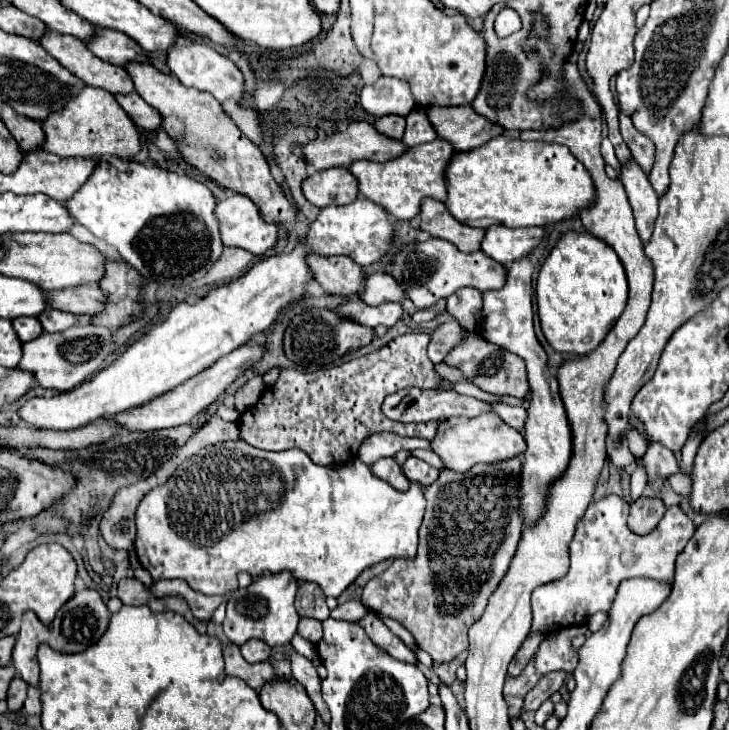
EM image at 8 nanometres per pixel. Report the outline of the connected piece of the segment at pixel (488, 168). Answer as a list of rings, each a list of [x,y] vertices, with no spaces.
[[[507,135],[491,139],[491,143],[475,147],[467,153],[455,153],[447,167],[447,191],[449,197],[445,205],[451,215],[469,227],[481,229],[491,225],[545,227],[579,215],[595,201],[595,187],[589,171],[571,155],[567,147],[543,141],[521,141]]]

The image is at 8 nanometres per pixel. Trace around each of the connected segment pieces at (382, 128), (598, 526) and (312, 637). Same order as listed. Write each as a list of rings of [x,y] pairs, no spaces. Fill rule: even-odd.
[[[385,115],[385,117],[379,117],[375,121],[375,127],[379,133],[387,135],[387,137],[393,137],[393,139],[401,139],[403,137],[403,131],[405,131],[405,117],[399,117],[399,115]]]
[[[605,495],[587,507],[569,543],[569,573],[533,591],[533,631],[555,633],[563,627],[587,623],[597,611],[609,611],[623,579],[651,577],[673,585],[675,559],[693,537],[695,523],[679,505],[673,505],[667,509],[665,521],[661,521],[649,535],[635,535],[627,527],[627,515],[629,503],[619,495]]]
[[[303,617],[299,621],[299,631],[297,631],[303,639],[311,641],[311,643],[319,643],[319,639],[323,637],[323,629],[321,629],[321,621],[315,621],[315,619],[307,619]]]

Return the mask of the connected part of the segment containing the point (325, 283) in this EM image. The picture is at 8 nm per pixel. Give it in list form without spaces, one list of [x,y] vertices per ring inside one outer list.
[[[309,255],[309,267],[315,275],[315,281],[329,295],[357,297],[363,291],[365,273],[353,259],[347,257],[317,257]]]

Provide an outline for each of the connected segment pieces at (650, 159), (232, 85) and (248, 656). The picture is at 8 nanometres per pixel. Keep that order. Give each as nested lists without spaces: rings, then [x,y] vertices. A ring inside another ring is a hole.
[[[621,113],[619,121],[621,121],[621,135],[633,155],[633,161],[645,173],[649,173],[655,163],[655,147],[653,147],[651,139],[647,139],[647,135],[643,135],[641,131],[635,131],[635,125],[631,123],[631,119],[627,119],[627,115]]]
[[[201,43],[177,45],[167,53],[167,65],[185,87],[195,87],[199,91],[207,91],[219,103],[225,103],[227,99],[235,99],[237,103],[241,103],[241,99],[245,95],[245,79],[243,79],[243,73],[239,71],[239,67],[231,59],[219,55],[215,49],[211,49],[207,45],[201,45]]]
[[[249,639],[247,643],[241,645],[241,653],[245,657],[245,661],[249,663],[259,663],[259,661],[267,661],[271,655],[271,647],[259,639]]]

